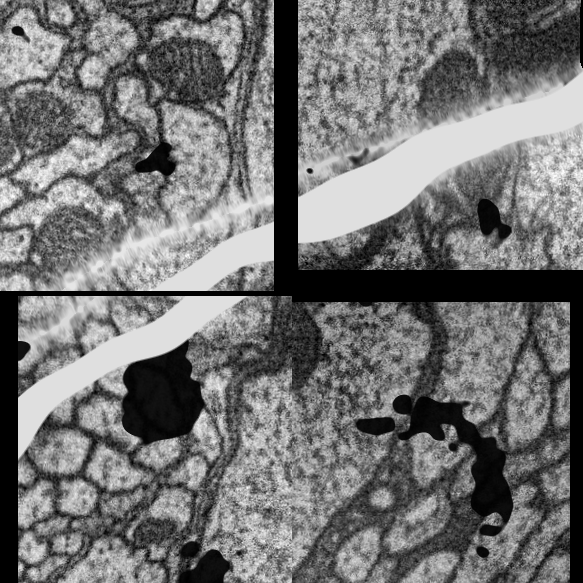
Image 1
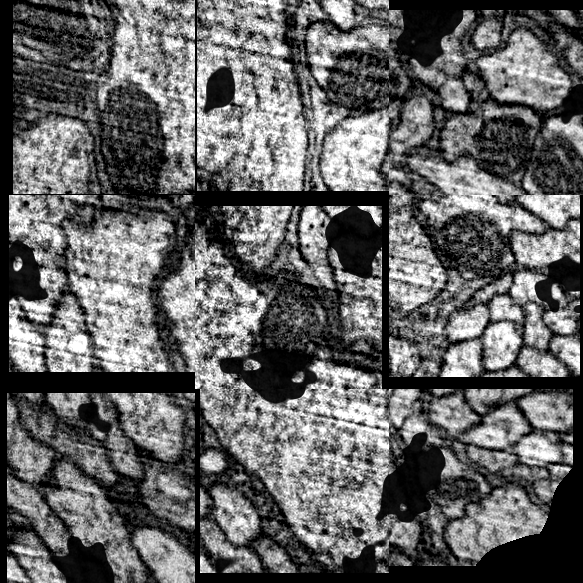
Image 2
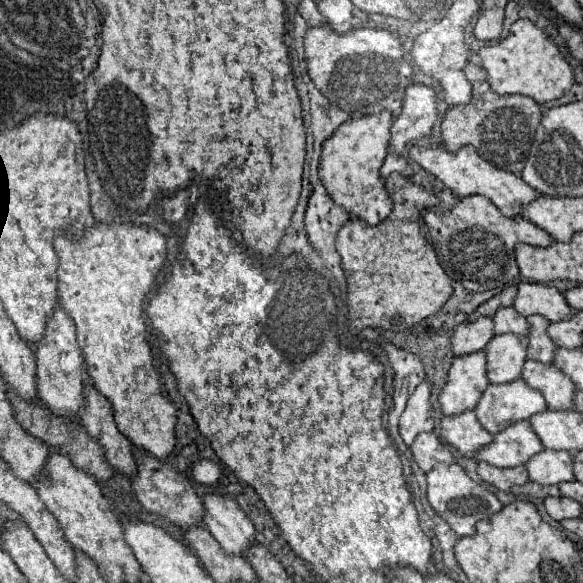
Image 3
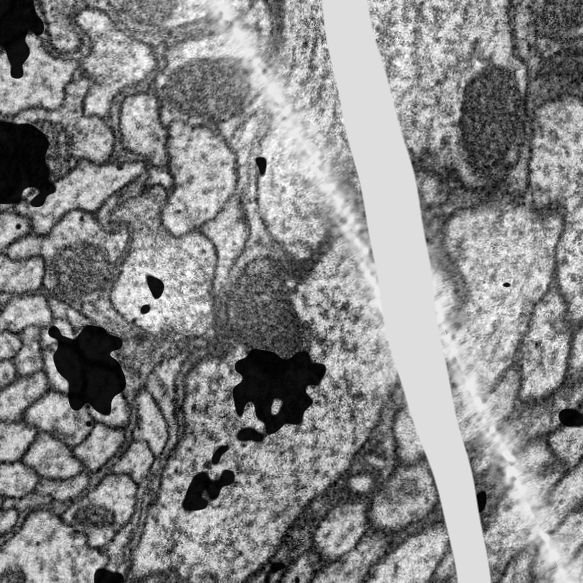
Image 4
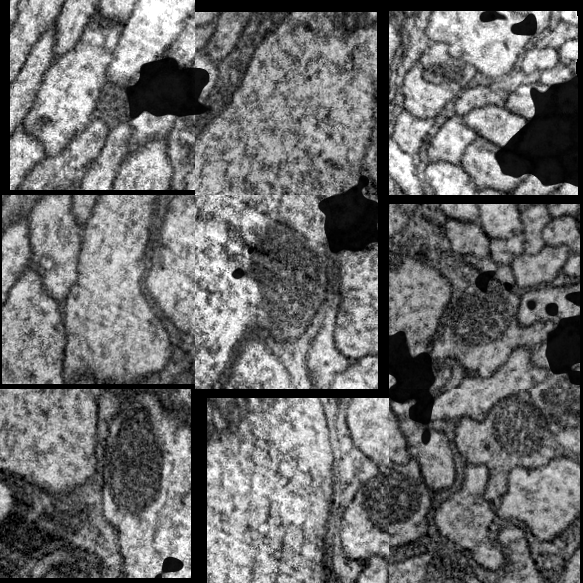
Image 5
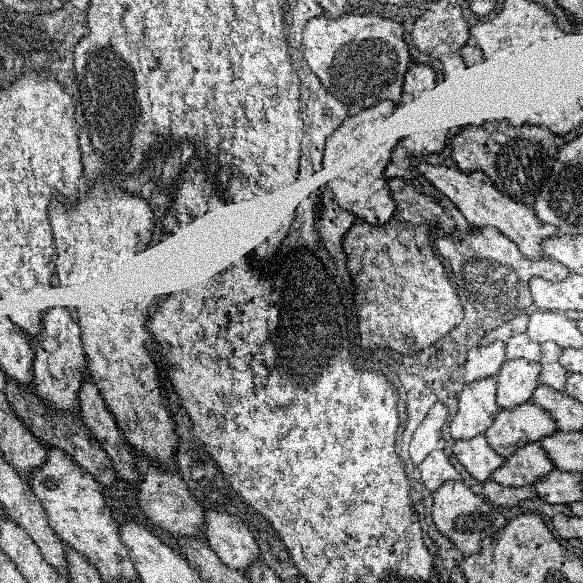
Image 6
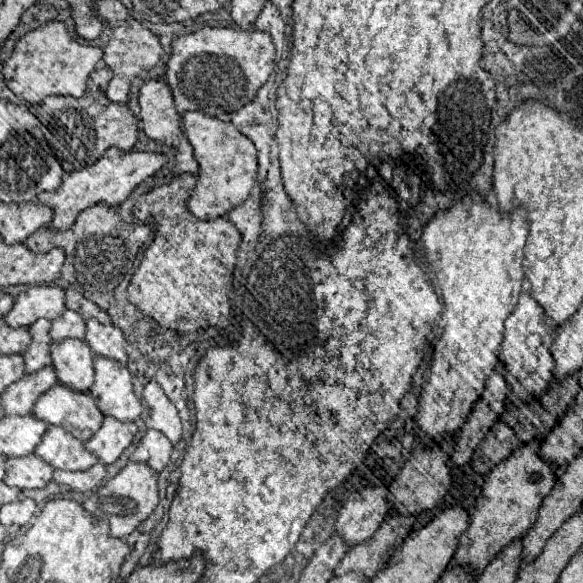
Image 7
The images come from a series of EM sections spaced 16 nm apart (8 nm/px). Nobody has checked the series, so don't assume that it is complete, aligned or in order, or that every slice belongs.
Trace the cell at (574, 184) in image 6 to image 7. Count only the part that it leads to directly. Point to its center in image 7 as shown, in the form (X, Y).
(0, 150)

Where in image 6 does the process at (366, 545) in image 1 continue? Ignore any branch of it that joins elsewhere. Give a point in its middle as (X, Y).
(234, 543)

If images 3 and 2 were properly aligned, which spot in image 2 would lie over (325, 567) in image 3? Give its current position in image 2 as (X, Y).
(330, 557)

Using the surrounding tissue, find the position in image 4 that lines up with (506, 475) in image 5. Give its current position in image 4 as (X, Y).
(63, 103)

